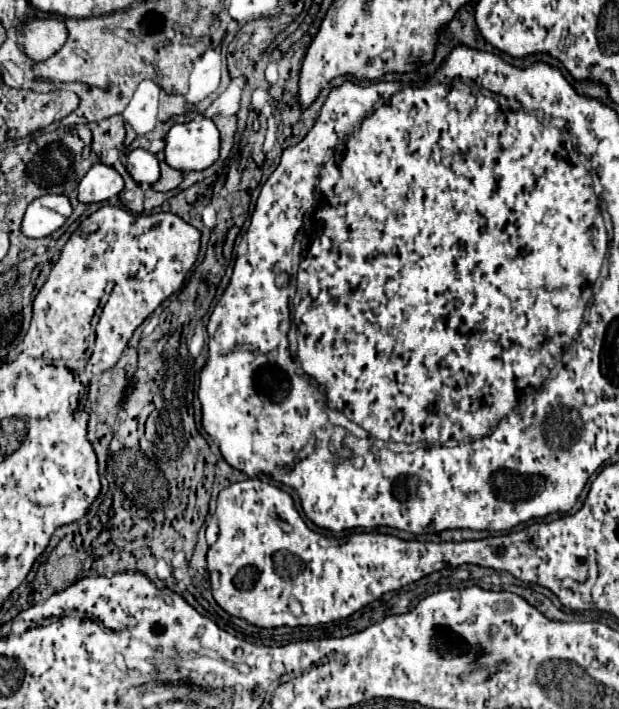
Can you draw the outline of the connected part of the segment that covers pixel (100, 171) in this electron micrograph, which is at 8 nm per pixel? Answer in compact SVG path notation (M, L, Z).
M104 163L92 165L78 187L78 199L82 203L100 203L118 195L124 189L122 175Z

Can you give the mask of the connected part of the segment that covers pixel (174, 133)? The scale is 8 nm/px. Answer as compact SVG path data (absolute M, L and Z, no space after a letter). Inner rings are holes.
M196 117L190 123L174 125L166 137L166 163L180 171L204 171L220 155L220 135L212 119Z

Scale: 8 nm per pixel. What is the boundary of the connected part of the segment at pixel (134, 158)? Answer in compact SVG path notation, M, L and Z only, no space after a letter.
M134 149L126 155L126 169L136 183L156 183L160 179L160 167L156 155L146 149Z

